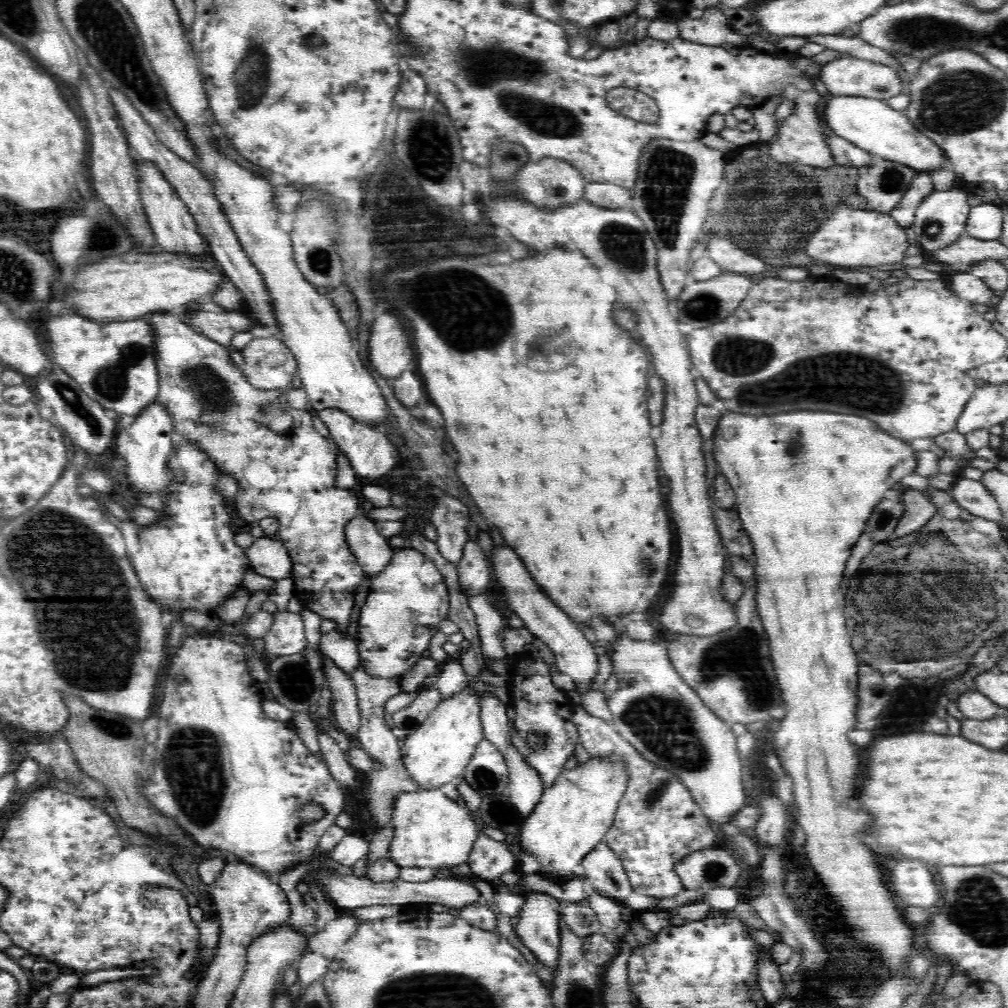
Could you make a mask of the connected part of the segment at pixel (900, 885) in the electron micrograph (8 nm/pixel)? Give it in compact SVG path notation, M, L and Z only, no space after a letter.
M898 860L887 862L887 877L898 898L904 904L932 908L938 902L938 888L934 874L920 860Z

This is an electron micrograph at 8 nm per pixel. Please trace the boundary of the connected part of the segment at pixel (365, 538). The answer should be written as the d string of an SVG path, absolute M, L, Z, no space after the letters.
M361 513L354 516L345 525L345 539L352 555L362 566L365 576L382 572L394 555L394 548L389 544L389 538L382 536L372 522Z

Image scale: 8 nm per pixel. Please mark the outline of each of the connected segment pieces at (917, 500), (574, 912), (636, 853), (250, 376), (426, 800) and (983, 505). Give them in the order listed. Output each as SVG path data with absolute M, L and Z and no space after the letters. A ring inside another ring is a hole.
M905 489L905 493L900 496L905 511L896 528L896 536L904 536L914 530L920 530L930 518L934 518L937 508L930 501L931 499L925 489Z
M566 903L561 918L576 936L586 937L603 932L595 910L586 903Z
M582 703L573 705L572 722L579 732L582 746L592 756L619 754L629 766L629 786L615 812L610 830L602 842L622 861L632 889L646 896L674 896L684 890L684 883L676 873L676 866L690 854L709 849L716 842L716 834L690 790L681 778L667 768L644 759L612 726L611 721L589 714Z
M276 336L254 338L241 350L243 363L239 366L248 382L262 389L287 389L292 379L298 375L297 360L293 352ZM268 354L282 354L284 362L270 366L266 362Z
M440 788L433 790L420 790L414 792L400 792L391 804L392 827L395 836L389 844L387 860L402 867L451 867L466 863L468 856L479 836L479 828L473 818L468 815L468 809L458 805L442 793Z
M958 478L951 486L950 493L953 500L958 502L963 509L982 517L991 527L997 528L1004 524L998 502L981 481Z

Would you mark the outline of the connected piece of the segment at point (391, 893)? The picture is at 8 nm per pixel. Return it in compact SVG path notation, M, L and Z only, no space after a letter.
M328 874L322 878L322 888L328 892L328 896L342 908L362 908L374 905L409 905L427 904L443 905L445 908L462 908L478 900L478 890L466 880L456 880L456 878L434 878L428 882L406 882L396 877L391 881L374 882L368 877L340 876L340 874Z

